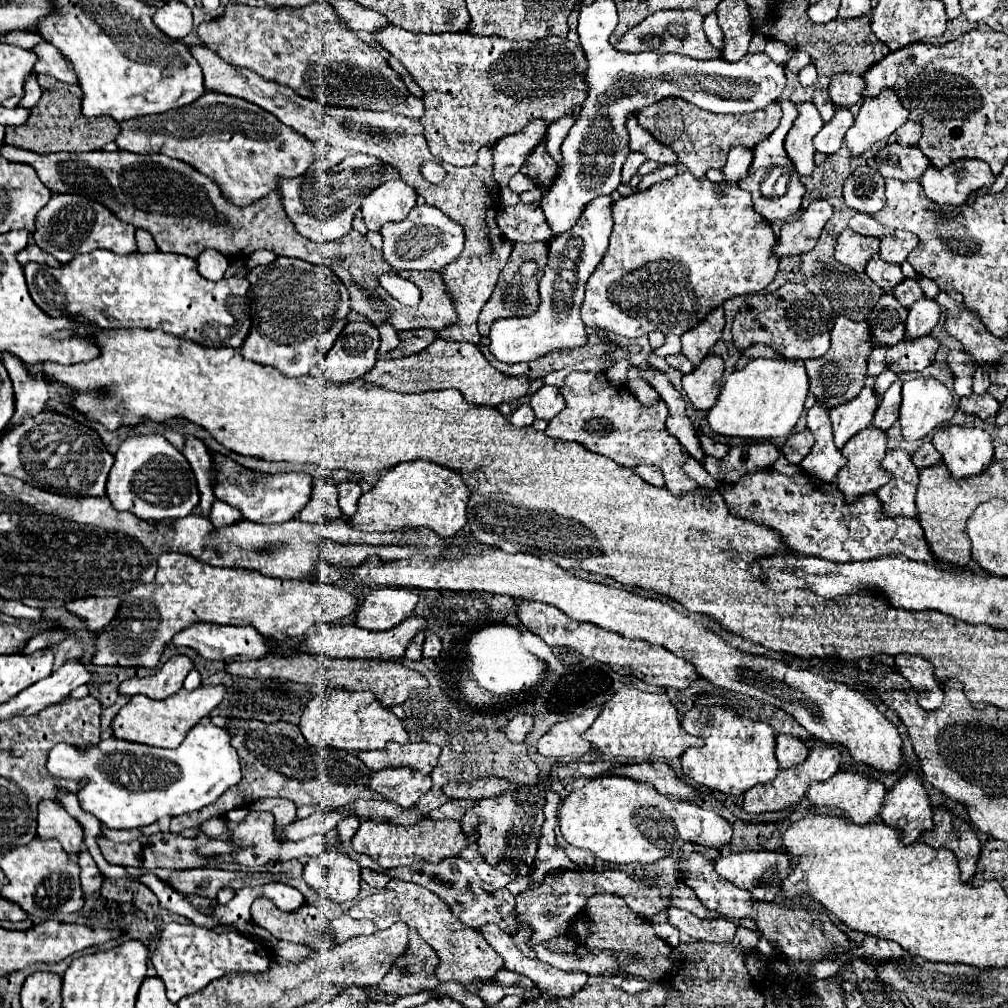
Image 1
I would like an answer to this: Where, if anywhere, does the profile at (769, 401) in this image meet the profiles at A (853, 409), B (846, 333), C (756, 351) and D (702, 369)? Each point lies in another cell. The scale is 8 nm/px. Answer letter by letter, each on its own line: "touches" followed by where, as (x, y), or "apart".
A: apart
B: touches (806, 376)
C: touches (757, 358)
D: touches (716, 399)

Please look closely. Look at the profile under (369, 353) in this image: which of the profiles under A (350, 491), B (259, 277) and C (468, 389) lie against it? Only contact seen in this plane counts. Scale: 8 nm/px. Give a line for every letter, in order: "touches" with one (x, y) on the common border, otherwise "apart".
A: apart
B: touches (333, 344)
C: touches (371, 368)

